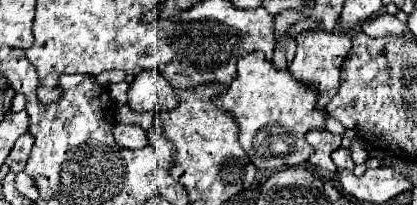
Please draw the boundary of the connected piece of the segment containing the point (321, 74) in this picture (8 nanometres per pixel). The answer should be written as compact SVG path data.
M303 31L297 35L297 55L289 63L289 73L293 79L303 85L311 85L317 91L317 109L325 109L327 103L335 97L341 83L341 65L349 55L351 39L345 33L321 33L321 31Z

